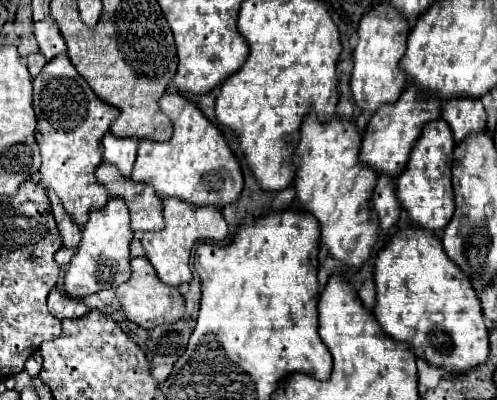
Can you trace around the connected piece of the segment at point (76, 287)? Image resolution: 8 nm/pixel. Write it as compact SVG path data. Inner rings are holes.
M110 199L104 209L92 211L86 227L82 229L82 241L72 257L66 275L64 289L72 299L84 299L102 289L118 287L120 283L130 279L130 241L132 231L128 227L128 207L124 207L122 199Z

